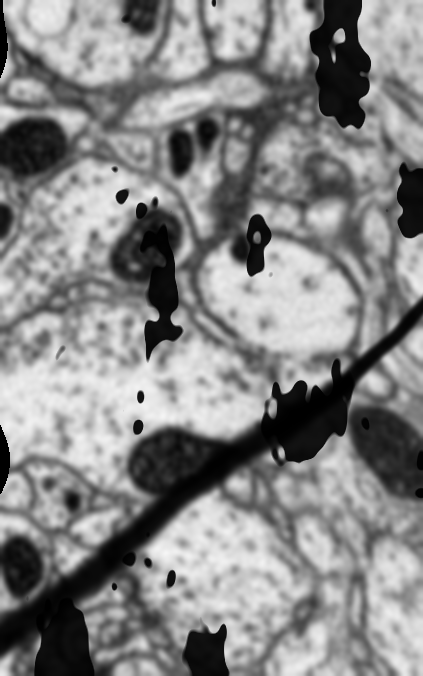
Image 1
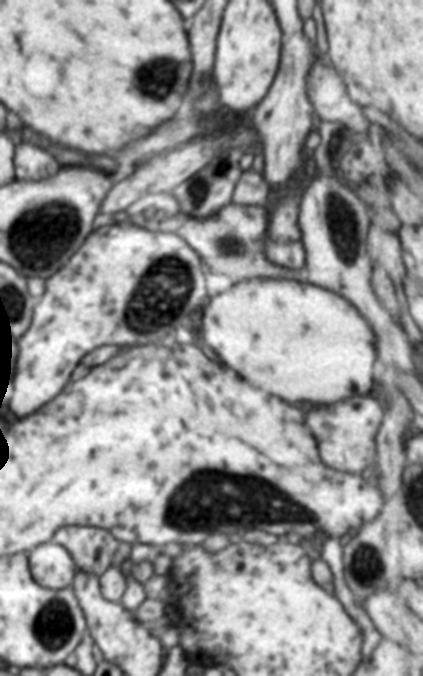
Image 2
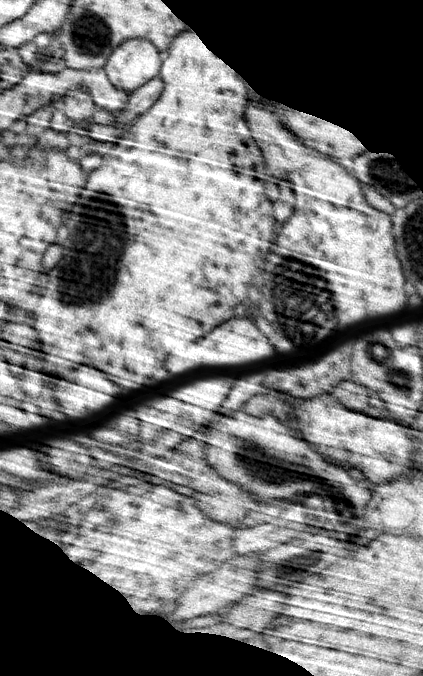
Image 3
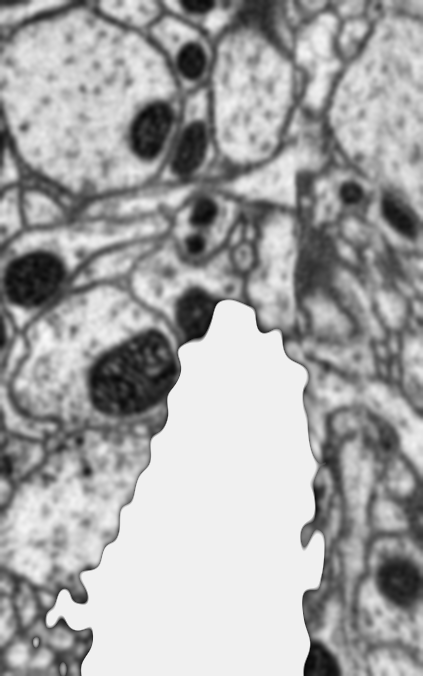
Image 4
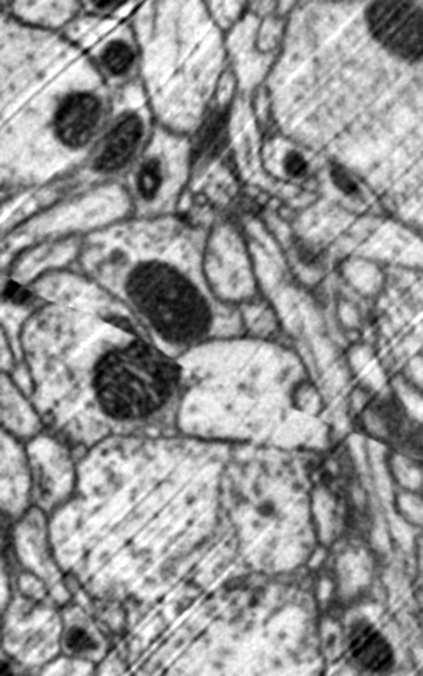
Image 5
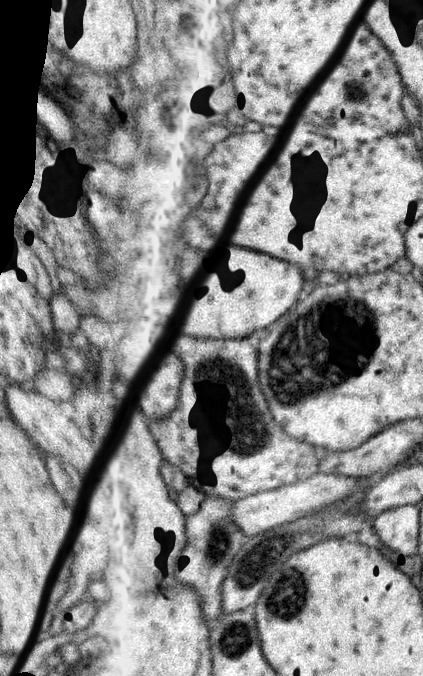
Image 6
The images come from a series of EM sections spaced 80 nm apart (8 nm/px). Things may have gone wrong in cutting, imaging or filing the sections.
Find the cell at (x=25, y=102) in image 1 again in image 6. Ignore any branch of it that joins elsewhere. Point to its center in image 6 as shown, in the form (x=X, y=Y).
(x=399, y=528)

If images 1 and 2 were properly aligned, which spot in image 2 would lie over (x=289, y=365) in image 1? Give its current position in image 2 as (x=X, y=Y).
(x=304, y=405)

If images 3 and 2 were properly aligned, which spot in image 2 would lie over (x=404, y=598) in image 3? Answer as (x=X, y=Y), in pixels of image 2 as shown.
(x=384, y=43)

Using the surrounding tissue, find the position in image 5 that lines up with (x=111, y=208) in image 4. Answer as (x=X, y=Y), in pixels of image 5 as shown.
(x=49, y=200)

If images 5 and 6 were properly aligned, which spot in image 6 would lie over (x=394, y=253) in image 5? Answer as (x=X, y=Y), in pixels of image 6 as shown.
(x=33, y=401)

